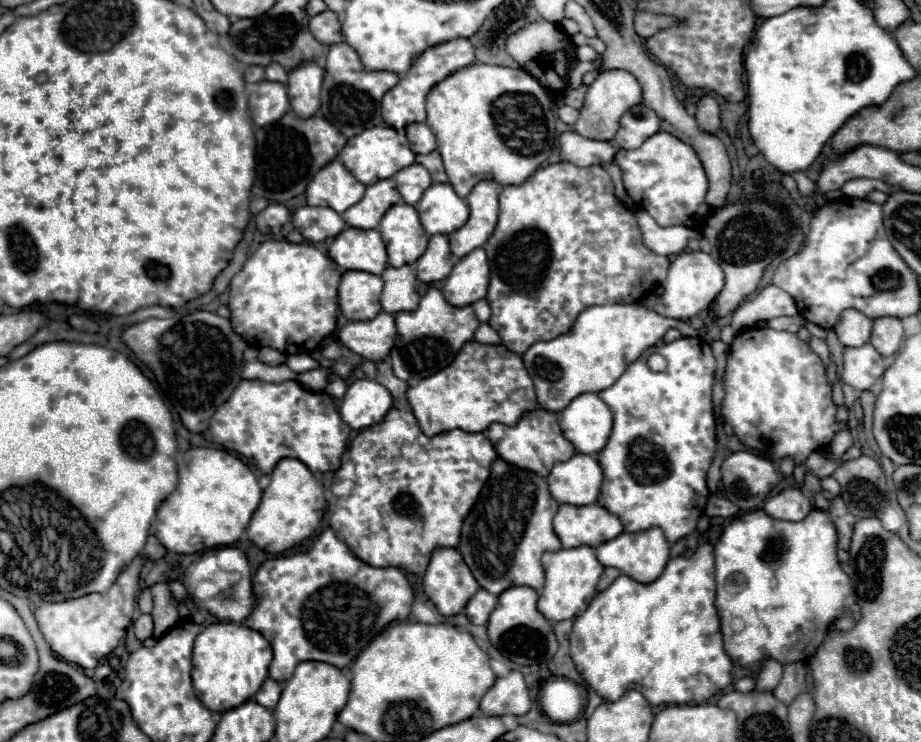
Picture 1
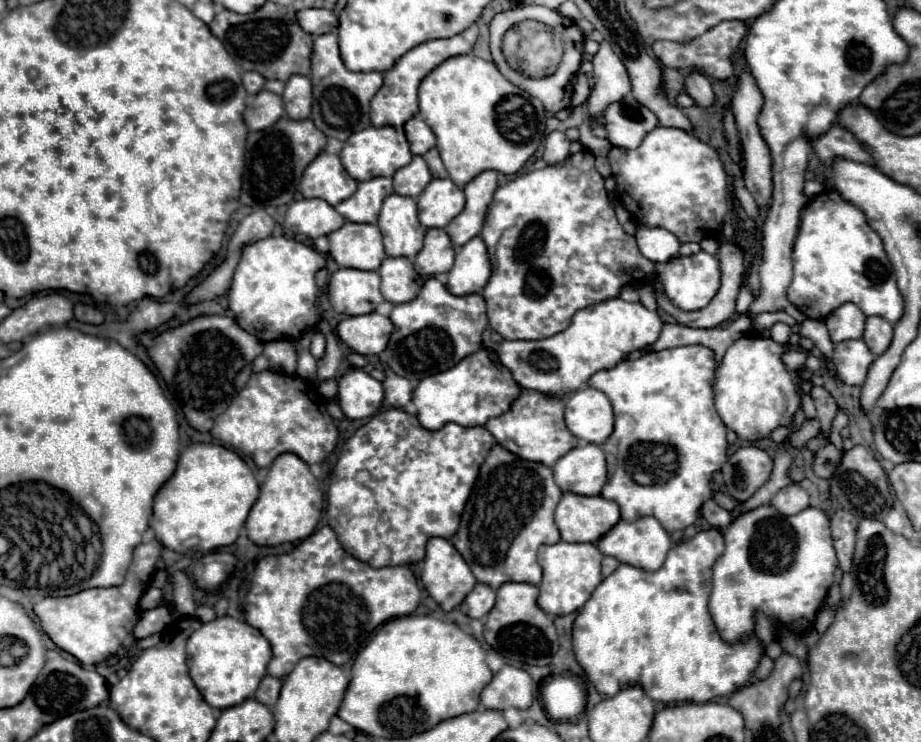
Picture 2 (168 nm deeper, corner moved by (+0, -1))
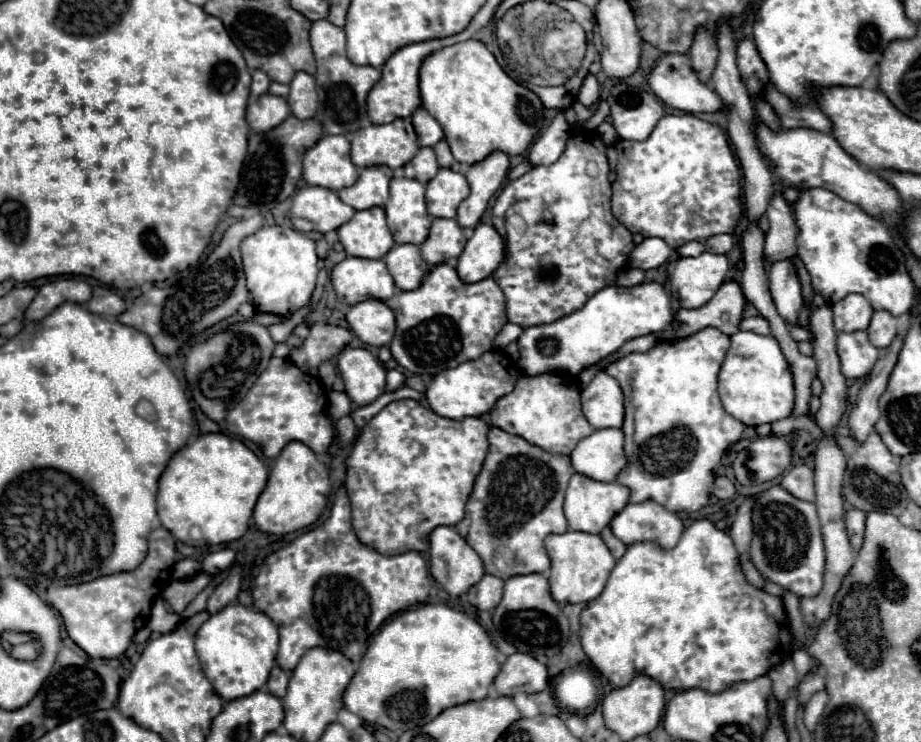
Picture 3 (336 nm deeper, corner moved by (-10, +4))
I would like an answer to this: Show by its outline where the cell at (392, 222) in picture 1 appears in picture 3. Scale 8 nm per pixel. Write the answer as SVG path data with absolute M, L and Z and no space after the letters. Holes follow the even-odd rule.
M393 178L385 214L397 244L423 244L433 220L425 206L425 184L409 178Z

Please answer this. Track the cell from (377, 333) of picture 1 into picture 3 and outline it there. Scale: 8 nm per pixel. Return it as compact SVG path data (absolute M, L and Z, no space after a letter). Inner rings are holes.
M365 300L349 308L347 324L365 344L389 346L395 332L395 314L381 300Z

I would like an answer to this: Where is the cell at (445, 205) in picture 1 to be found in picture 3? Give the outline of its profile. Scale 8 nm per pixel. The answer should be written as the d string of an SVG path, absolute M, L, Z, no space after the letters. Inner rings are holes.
M441 168L435 178L427 182L427 210L435 218L455 218L455 208L467 198L469 184L461 172Z

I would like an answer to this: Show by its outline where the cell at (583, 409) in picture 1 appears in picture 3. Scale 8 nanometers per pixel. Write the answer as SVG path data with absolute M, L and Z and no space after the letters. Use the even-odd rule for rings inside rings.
M599 370L595 378L581 390L581 402L583 402L583 414L587 416L589 424L593 428L621 428L623 424L623 392L619 382L609 376L605 370Z

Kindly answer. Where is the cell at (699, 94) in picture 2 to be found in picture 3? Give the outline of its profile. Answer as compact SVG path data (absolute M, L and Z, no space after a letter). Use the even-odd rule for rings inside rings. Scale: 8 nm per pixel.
M699 26L695 30L689 56L691 56L693 68L699 74L699 78L703 82L709 82L711 72L715 68L715 60L717 60L717 44L715 44L715 36L711 30L707 30L705 26Z

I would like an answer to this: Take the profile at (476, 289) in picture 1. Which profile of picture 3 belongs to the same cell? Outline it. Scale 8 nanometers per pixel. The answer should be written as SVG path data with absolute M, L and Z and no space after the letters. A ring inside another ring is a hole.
M477 224L475 234L467 240L459 256L459 278L471 284L491 276L499 266L499 260L503 260L503 248L505 242L491 224Z

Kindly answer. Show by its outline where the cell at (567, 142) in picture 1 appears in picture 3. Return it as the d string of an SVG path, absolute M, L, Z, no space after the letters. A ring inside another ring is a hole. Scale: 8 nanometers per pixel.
M560 111L549 124L549 128L541 134L541 138L531 144L527 162L531 166L553 164L563 154L563 148L567 146L567 136L569 136L569 126L563 111Z

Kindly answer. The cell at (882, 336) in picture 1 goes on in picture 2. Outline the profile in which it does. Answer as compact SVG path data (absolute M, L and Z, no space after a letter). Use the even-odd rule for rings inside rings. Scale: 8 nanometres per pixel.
M867 317L863 341L875 355L885 353L893 341L893 325L883 317Z

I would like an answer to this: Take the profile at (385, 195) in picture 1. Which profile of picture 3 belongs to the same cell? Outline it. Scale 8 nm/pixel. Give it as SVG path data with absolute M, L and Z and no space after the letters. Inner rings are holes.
M387 166L361 168L357 182L349 188L341 188L337 194L345 204L351 204L355 210L385 206L385 202L389 200L391 178L393 170Z

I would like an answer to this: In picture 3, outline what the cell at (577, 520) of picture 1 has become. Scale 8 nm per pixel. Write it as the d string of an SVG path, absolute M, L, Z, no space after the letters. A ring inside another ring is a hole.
M575 472L569 480L569 488L565 494L565 518L571 530L601 534L601 530L609 526L609 522L613 520L615 512L621 512L627 506L627 502L629 502L629 488L621 486L617 480L597 482L589 476Z

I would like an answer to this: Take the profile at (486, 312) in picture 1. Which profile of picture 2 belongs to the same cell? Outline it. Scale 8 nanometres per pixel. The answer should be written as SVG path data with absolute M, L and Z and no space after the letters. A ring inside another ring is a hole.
M609 299L597 305L591 305L589 309L581 309L573 315L571 325L547 339L539 339L539 341L503 341L499 345L491 343L491 329L487 329L482 335L483 345L497 351L499 361L513 373L515 381L523 387L523 389L533 389L539 391L543 395L555 395L555 397L565 397L573 391L577 391L579 387L583 387L589 377L597 371L603 369L613 369L615 365L619 365L621 361L625 361L629 357L629 353L653 345L661 333L663 321L659 319L657 311L649 311L645 309L641 303L627 303L623 299Z

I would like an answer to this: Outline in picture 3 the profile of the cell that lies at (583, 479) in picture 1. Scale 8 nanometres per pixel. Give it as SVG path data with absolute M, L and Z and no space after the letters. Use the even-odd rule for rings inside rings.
M595 430L571 452L571 464L579 474L599 482L613 482L627 464L623 452L623 430Z

